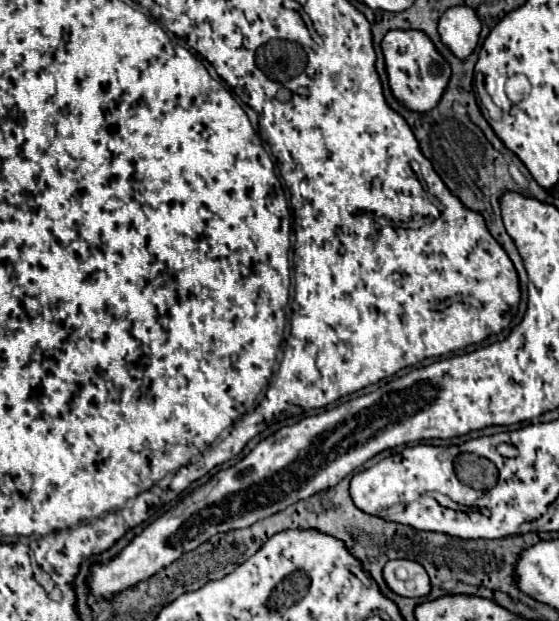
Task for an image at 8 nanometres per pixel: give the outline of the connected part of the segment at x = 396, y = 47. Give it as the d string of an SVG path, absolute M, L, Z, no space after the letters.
M388 31L382 41L382 53L390 77L390 89L396 99L406 103L412 111L430 111L430 107L434 107L434 103L442 97L450 79L450 67L430 39L426 39L422 31Z

